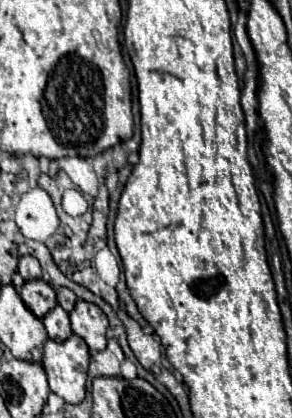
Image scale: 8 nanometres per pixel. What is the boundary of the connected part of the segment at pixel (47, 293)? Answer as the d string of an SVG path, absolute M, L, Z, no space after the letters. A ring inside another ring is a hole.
M30 279L20 291L22 301L36 317L44 317L56 305L56 291L44 279Z

